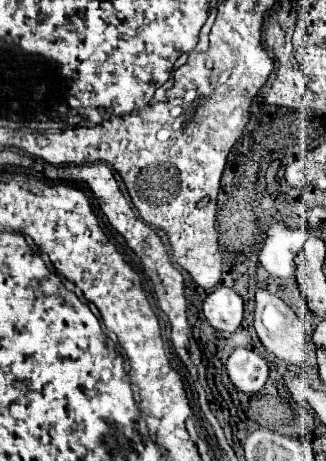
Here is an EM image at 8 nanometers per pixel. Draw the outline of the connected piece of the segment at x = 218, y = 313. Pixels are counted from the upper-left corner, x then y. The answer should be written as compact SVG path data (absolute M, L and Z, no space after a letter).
M215 288L203 302L203 314L215 330L235 332L243 320L243 298L229 288Z

